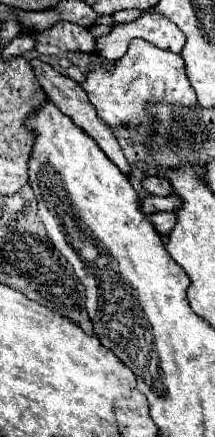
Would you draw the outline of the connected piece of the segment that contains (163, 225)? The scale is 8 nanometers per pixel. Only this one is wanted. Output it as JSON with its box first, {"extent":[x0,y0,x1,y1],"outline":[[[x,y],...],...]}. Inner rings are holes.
{"extent":[149,213,175,235],"outline":[[[153,213],[149,217],[149,221],[155,225],[155,229],[161,233],[161,235],[169,235],[169,231],[173,229],[175,225],[175,213]]]}

